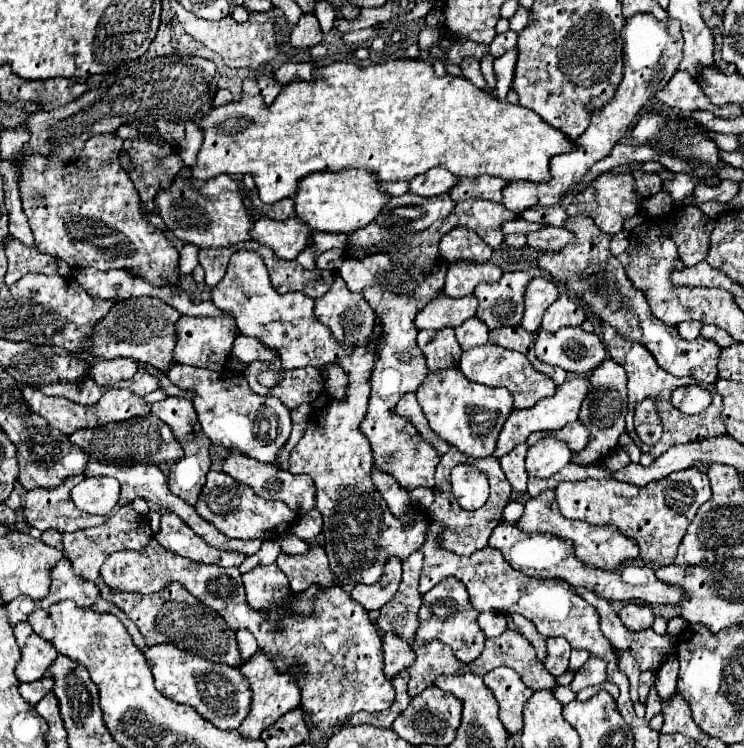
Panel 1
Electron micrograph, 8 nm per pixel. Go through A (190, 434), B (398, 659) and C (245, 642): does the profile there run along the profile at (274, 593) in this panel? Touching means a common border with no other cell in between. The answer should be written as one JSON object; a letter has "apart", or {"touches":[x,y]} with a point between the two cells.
{"A":"apart","B":"apart","C":"apart"}

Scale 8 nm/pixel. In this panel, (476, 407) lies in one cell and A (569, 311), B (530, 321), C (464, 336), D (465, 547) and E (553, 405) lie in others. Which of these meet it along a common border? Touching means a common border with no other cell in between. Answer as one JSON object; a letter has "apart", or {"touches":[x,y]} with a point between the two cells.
{"A":"apart","B":"apart","C":"apart","D":{"touches":[460,452]},"E":{"touches":[499,432]}}

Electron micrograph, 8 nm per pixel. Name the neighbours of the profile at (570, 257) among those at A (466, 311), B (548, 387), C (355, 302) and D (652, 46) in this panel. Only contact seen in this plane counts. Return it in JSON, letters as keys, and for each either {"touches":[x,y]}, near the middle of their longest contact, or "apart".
{"A":"apart","B":"apart","C":"apart","D":{"touches":[538,205]}}

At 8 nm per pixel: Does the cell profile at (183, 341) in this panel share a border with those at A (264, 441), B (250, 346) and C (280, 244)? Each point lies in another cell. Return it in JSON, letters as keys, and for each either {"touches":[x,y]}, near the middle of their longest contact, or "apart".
{"A":{"touches":[200,366]},"B":{"touches":[232,346]},"C":"apart"}

